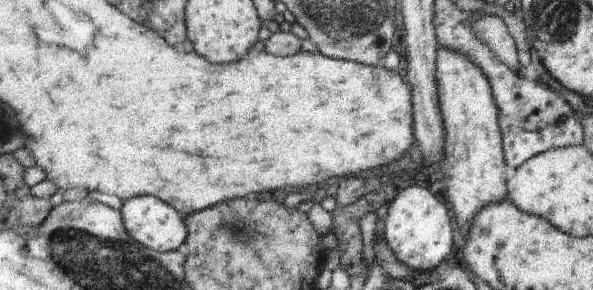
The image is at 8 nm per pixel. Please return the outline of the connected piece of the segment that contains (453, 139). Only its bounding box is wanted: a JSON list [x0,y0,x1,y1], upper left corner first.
[436,44,508,231]

